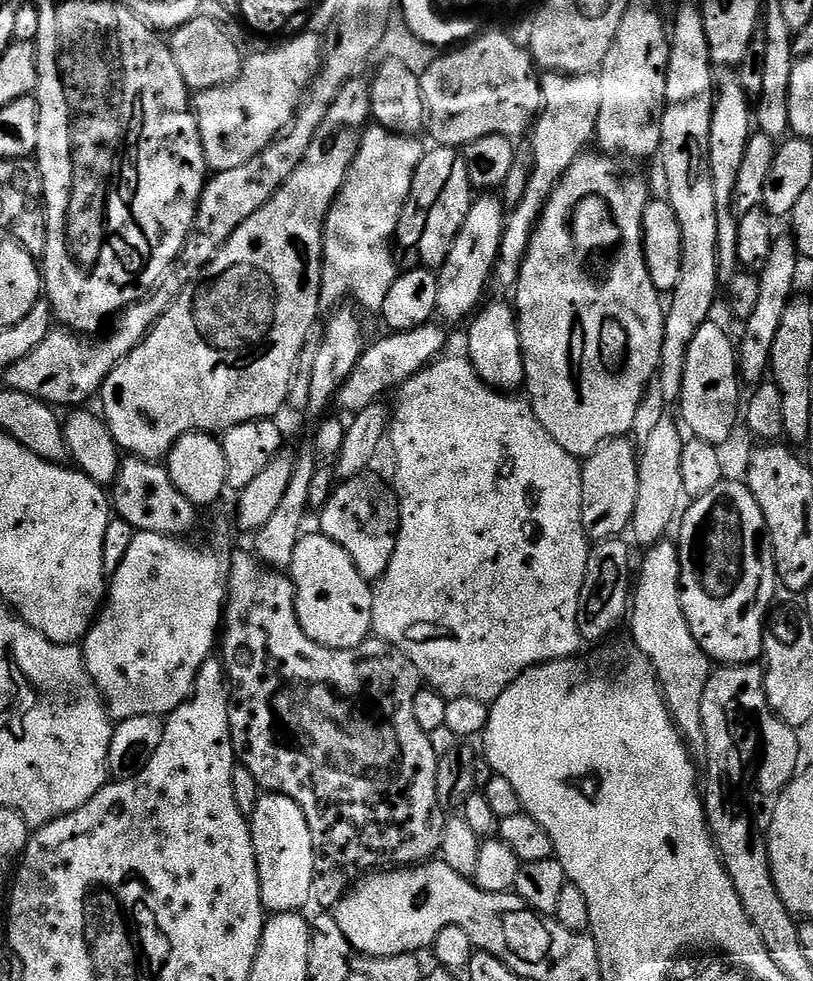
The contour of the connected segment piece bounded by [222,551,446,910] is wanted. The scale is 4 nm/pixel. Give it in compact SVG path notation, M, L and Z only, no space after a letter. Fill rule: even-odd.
M251 551L232 552L230 559L232 571L228 578L228 599L224 605L222 621L222 648L224 644L224 664L228 667L228 676L232 679L230 687L230 734L232 745L236 751L239 767L250 770L254 774L254 782L265 793L279 794L294 798L298 806L302 806L302 814L306 814L306 822L310 826L310 838L314 842L314 886L312 899L315 907L320 910L332 910L344 897L344 893L373 870L388 870L393 866L415 866L431 861L440 851L445 809L438 802L436 789L436 765L438 758L434 754L434 746L430 746L428 733L418 726L414 719L414 694L422 687L420 672L410 662L410 658L402 650L385 640L369 638L359 648L327 648L314 642L302 630L296 613L296 585L291 575L270 568L261 562Z

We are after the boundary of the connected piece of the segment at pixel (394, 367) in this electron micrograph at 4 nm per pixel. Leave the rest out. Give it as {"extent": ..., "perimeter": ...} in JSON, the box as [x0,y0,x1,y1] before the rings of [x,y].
{"extent":[334,322,445,414],"perimeter":[[[429,322],[409,332],[388,334],[385,340],[380,340],[377,344],[369,343],[360,355],[358,366],[354,366],[350,378],[346,378],[346,382],[340,387],[334,401],[335,407],[345,408],[348,414],[355,414],[384,398],[380,396],[386,395],[391,388],[399,389],[445,351],[443,330],[445,331],[439,323]]]}

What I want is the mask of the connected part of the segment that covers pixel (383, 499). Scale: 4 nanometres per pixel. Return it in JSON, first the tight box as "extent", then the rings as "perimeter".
{"extent":[319,474,400,582],"perimeter":[[[373,474],[355,476],[337,483],[332,489],[332,497],[319,509],[319,531],[326,538],[338,542],[350,558],[354,558],[354,566],[358,566],[358,574],[370,582],[379,581],[390,566],[390,558],[394,558],[396,543],[400,537],[400,502],[391,483],[379,480]]]}

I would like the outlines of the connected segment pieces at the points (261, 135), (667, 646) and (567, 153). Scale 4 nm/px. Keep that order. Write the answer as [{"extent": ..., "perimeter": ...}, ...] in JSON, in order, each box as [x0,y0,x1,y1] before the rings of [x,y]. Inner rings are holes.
[{"extent":[194,30,322,173],"perimeter":[[[304,30],[301,36],[272,48],[269,52],[257,50],[253,57],[245,59],[240,65],[240,73],[234,82],[226,86],[218,86],[214,90],[197,92],[194,96],[194,111],[198,130],[202,138],[202,150],[213,173],[222,170],[234,170],[234,166],[242,166],[242,162],[250,162],[262,150],[266,150],[272,141],[289,127],[299,110],[301,97],[312,82],[313,75],[320,67],[322,48],[312,41],[313,33]]]},{"extent":[630,538,714,749],"perimeter":[[[665,538],[659,544],[647,549],[644,561],[639,561],[638,575],[634,580],[634,591],[630,596],[630,624],[632,620],[631,643],[646,654],[656,672],[656,682],[664,694],[668,713],[680,735],[693,749],[704,747],[702,726],[702,694],[706,694],[706,682],[714,671],[713,661],[698,646],[680,601],[680,550],[671,539]]]},{"extent":[494,72,602,289],"perimeter":[[[549,72],[543,75],[540,89],[544,104],[540,107],[540,114],[536,117],[536,123],[530,132],[532,173],[522,202],[518,202],[518,206],[507,213],[500,243],[500,259],[497,260],[494,269],[495,283],[498,282],[508,289],[515,285],[516,279],[520,276],[520,267],[530,246],[532,232],[540,222],[550,194],[558,186],[566,170],[570,170],[573,162],[579,156],[583,156],[593,143],[598,126],[598,109],[602,99],[602,82],[599,75],[565,76],[560,72]]]}]

